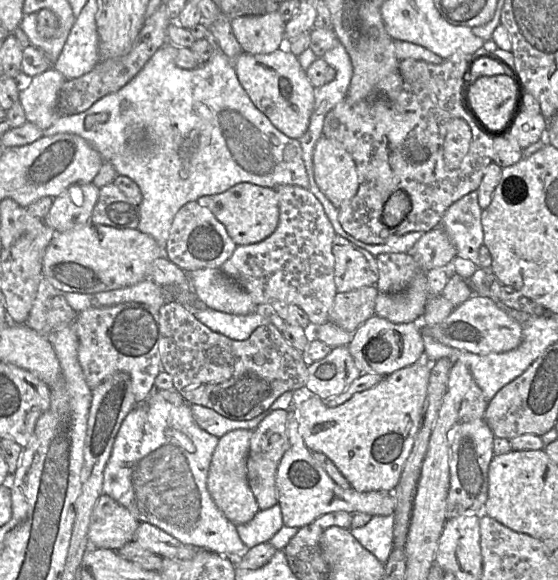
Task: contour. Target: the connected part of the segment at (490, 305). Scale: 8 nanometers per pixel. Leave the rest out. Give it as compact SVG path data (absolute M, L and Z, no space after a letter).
M477 294L455 306L443 321L425 329L444 345L478 355L509 351L517 347L522 340L522 328L519 322L498 306L496 301Z

